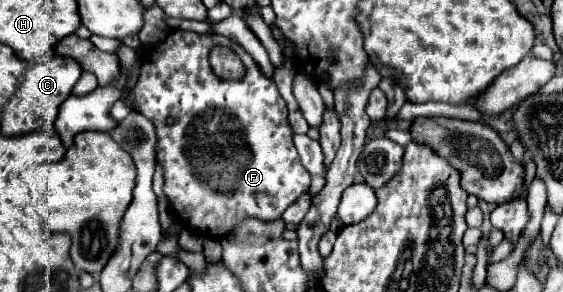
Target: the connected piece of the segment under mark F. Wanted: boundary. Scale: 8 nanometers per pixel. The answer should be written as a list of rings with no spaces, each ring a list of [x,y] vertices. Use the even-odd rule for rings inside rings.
[[[171,30],[167,34],[167,38],[155,46],[151,46],[143,58],[143,64],[141,64],[141,72],[139,72],[139,78],[137,78],[137,84],[133,86],[133,98],[135,98],[135,110],[141,112],[145,118],[149,118],[155,126],[155,134],[157,134],[157,144],[155,144],[155,150],[157,150],[157,160],[161,162],[163,170],[165,170],[165,194],[169,196],[169,204],[171,204],[171,210],[189,226],[189,228],[195,228],[203,234],[209,234],[213,238],[223,238],[223,234],[227,234],[227,230],[231,230],[231,226],[235,226],[235,222],[241,222],[243,218],[263,218],[263,220],[275,220],[275,218],[281,218],[281,214],[287,210],[289,204],[293,204],[303,192],[309,190],[309,184],[311,184],[311,176],[307,174],[305,166],[299,162],[299,154],[295,154],[295,146],[291,142],[291,126],[289,126],[289,120],[287,120],[287,104],[285,100],[281,98],[277,86],[273,80],[269,80],[259,64],[245,52],[245,48],[241,44],[237,44],[235,40],[231,38],[223,38],[219,34],[197,34],[197,32],[185,32],[185,30]],[[213,46],[229,46],[233,52],[237,52],[237,56],[245,62],[247,66],[247,74],[245,78],[241,80],[223,80],[223,78],[217,78],[213,72],[211,72],[211,66],[209,66],[209,50]],[[169,116],[175,116],[177,122],[175,124],[167,124],[165,120]]]

